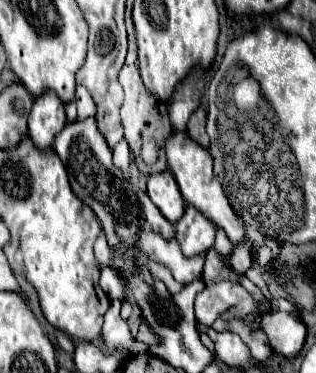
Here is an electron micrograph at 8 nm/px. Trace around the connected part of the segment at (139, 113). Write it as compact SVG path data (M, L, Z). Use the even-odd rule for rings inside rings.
M123 65L119 71L119 83L125 91L125 101L121 107L121 121L123 121L123 133L129 143L129 149L133 153L137 153L145 139L153 139L163 149L167 137L173 133L171 123L169 123L169 115L167 115L167 105L145 91L137 65Z

